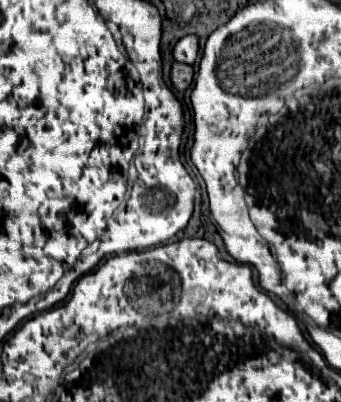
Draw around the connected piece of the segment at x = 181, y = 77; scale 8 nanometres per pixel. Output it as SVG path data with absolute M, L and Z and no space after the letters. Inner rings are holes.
M175 62L173 68L171 68L171 84L173 84L179 92L183 92L191 82L193 82L193 68L187 66L187 64Z

